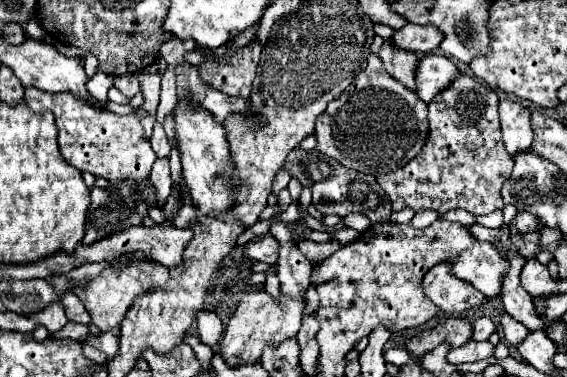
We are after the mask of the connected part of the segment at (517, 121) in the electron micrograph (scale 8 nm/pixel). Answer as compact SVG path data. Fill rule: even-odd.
M515 100L499 102L499 120L503 132L505 150L513 156L517 152L529 150L533 142L533 130L529 124L529 108Z

